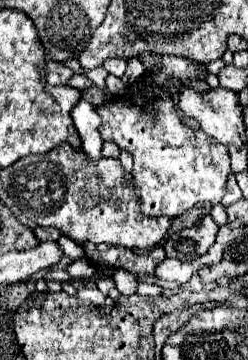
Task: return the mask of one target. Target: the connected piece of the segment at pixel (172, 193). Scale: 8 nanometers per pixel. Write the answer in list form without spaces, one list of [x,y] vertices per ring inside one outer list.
[[[140,54],[138,60],[146,68],[140,80],[142,88],[132,96],[112,98],[98,106],[96,112],[102,118],[102,138],[116,142],[120,150],[128,150],[134,158],[134,186],[140,198],[140,212],[144,216],[176,218],[198,202],[218,204],[230,174],[228,148],[202,130],[186,128],[180,122],[176,104],[164,90],[168,80],[206,80],[206,66],[170,54]]]

